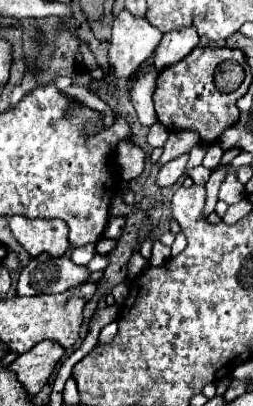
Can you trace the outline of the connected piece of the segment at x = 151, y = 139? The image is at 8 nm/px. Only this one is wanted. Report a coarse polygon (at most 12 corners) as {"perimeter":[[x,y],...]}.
{"perimeter":[[154,123],[146,135],[150,147],[164,147],[168,135],[162,123]]}

